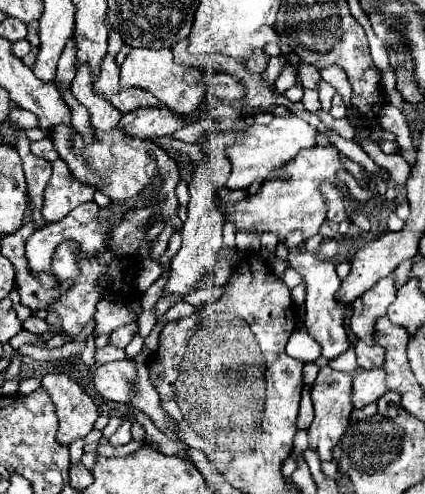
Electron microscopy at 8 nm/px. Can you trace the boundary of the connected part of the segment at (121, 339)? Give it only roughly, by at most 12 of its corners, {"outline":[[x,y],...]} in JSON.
{"outline":[[137,322],[109,334],[109,344],[125,348],[139,330]]}

